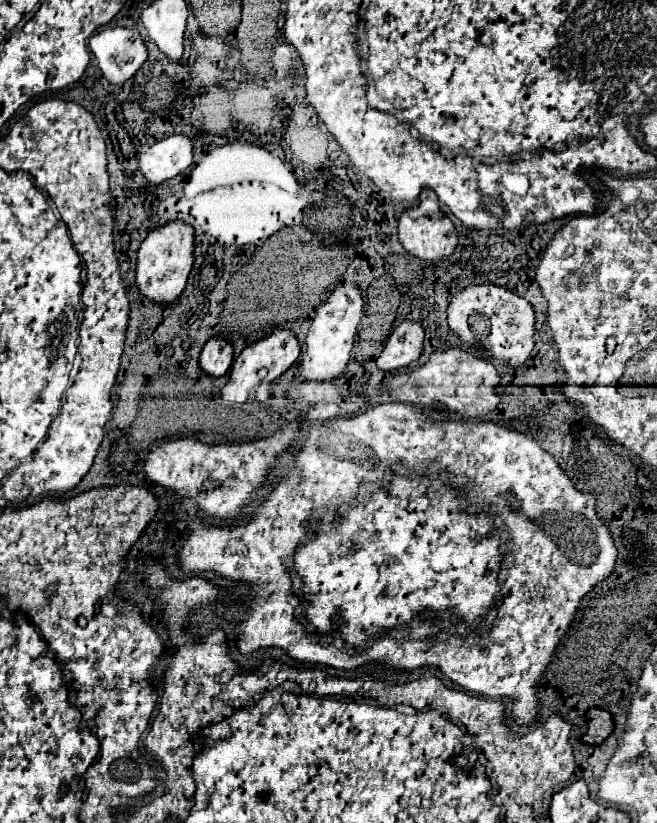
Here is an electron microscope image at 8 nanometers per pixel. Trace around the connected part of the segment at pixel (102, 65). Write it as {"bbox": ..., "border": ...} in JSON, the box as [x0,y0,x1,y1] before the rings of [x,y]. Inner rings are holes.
{"bbox":[90,28,148,84],"border":[[[110,28],[90,38],[90,50],[96,56],[98,68],[112,84],[130,80],[148,58],[146,42],[136,28]]]}

